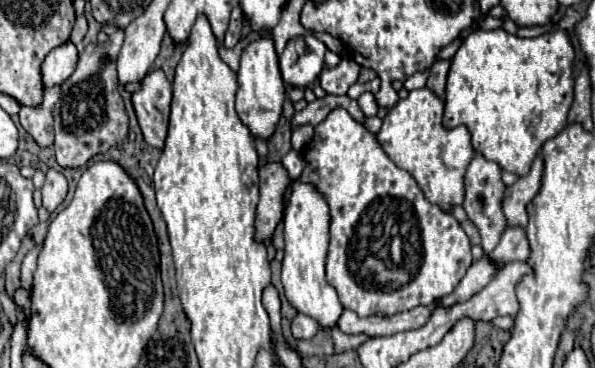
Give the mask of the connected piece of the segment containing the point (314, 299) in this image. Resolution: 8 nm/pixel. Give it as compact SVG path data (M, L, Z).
M295 182L289 206L285 208L285 256L281 262L281 284L289 304L315 318L321 330L333 330L343 314L343 306L335 288L325 280L325 252L329 246L329 206L313 184Z

